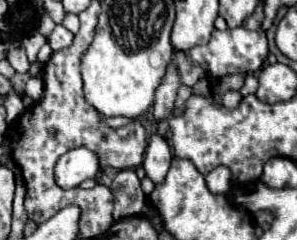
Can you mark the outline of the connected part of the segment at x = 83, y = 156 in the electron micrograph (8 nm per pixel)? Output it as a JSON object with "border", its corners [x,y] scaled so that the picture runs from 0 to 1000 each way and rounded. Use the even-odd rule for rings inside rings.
{"border":[[[266,608],[232,625],[192,667],[185,750],[212,792],[232,792],[259,783],[293,742],[320,742],[327,717],[333,717],[333,650],[313,625]]]}

